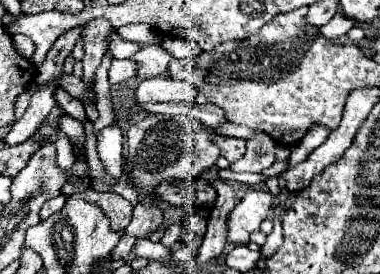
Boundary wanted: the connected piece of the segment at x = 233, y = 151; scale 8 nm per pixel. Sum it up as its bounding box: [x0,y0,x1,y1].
[210,134,246,162]

